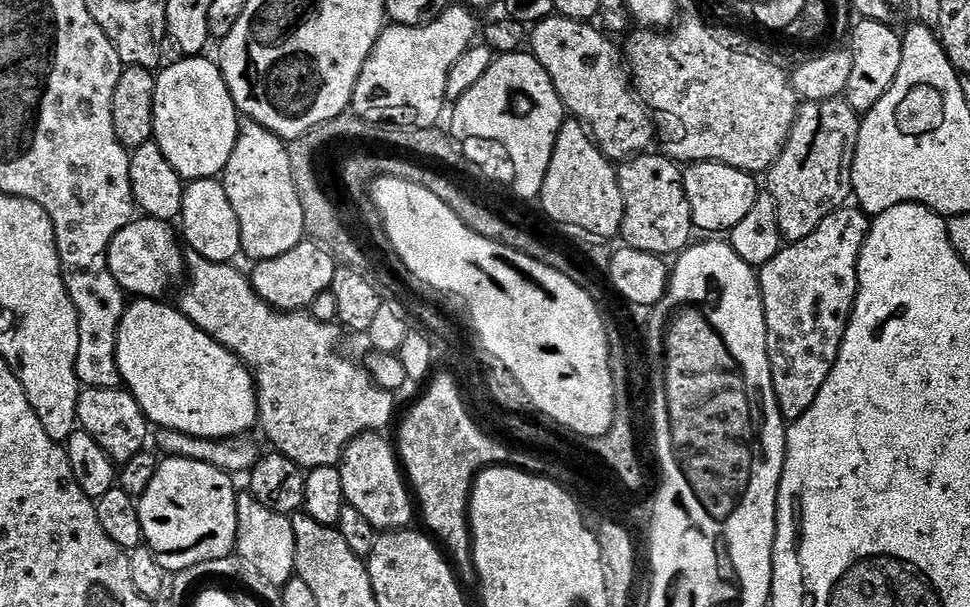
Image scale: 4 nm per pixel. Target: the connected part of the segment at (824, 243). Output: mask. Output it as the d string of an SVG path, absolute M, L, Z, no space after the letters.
M845 206L831 212L816 227L814 234L802 238L796 244L781 247L779 254L770 258L770 262L766 262L764 267L759 269L774 394L785 421L802 418L802 414L806 414L806 410L814 406L814 398L818 398L818 390L822 390L838 358L844 341L844 331L848 329L848 319L851 318L852 308L856 304L856 291L860 289L860 251L868 237L869 227L869 217L861 212L859 207Z

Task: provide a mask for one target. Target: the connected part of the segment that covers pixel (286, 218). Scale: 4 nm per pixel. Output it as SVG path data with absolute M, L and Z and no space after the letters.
M250 119L241 123L240 137L222 173L222 183L230 206L234 206L234 214L238 214L240 251L252 262L278 258L278 254L294 250L305 239L302 202L298 202L298 190L290 170L288 144L270 130Z

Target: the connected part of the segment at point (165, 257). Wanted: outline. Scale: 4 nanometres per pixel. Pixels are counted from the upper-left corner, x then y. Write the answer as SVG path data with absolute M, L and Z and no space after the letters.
M134 218L110 242L108 265L110 274L118 286L132 298L160 298L172 284L172 276L183 277L186 272L186 256L178 243L178 236L172 233L173 225L166 220Z

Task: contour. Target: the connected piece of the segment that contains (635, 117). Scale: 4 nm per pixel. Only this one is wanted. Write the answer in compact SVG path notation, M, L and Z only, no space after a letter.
M554 14L542 22L531 25L530 52L546 70L558 98L565 109L579 120L592 134L592 139L602 150L602 154L613 162L631 160L633 156L647 153L656 136L656 128L652 125L653 113L647 104L640 99L626 67L625 57L616 49L611 35L605 34L595 23L582 20L571 20L565 16Z

